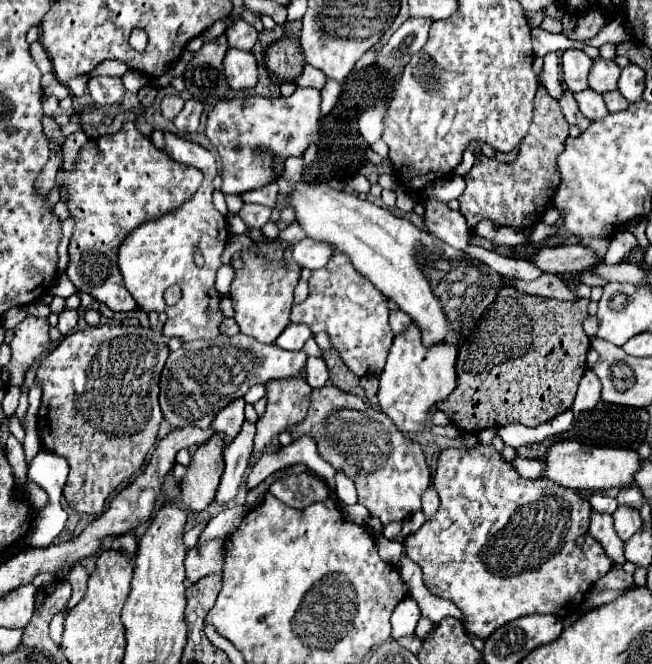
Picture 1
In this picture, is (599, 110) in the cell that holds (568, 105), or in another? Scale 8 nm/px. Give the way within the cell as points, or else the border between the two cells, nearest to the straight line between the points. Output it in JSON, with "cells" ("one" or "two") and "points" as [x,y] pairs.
{"cells":"two","points":[[574,93],[575,100],[578,102],[578,107],[580,108],[582,115],[585,115],[591,122]]}

